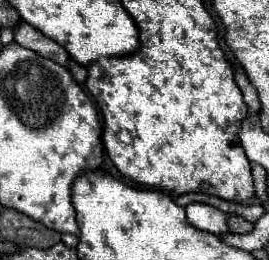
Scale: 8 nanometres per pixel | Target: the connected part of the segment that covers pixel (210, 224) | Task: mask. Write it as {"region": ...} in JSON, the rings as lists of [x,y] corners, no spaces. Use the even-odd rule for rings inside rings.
{"region":[[[190,203],[186,207],[186,215],[188,221],[192,225],[196,225],[202,231],[210,231],[214,235],[228,235],[228,223],[226,223],[226,213],[222,213],[220,209],[206,205],[206,203]]]}

